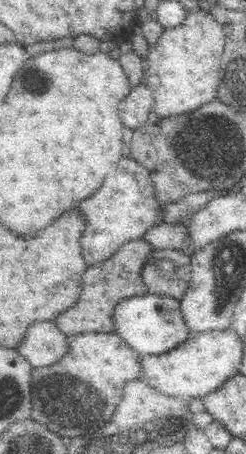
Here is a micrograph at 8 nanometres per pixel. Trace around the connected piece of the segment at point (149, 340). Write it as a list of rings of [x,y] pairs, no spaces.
[[[160,294],[132,296],[118,303],[115,311],[116,330],[144,354],[161,354],[176,349],[178,345],[190,338],[190,324],[182,307],[182,301]]]

